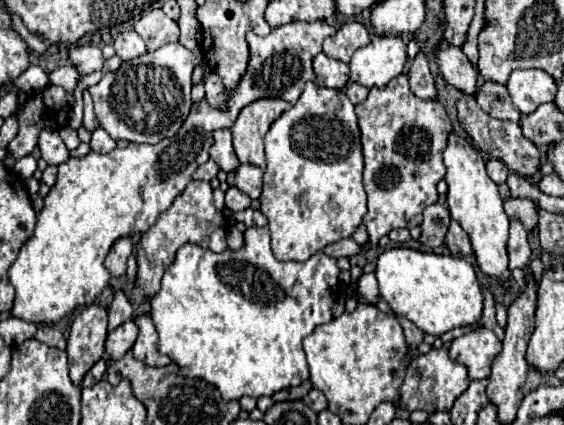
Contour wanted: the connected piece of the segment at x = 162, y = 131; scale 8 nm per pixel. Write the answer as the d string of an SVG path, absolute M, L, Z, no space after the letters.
M165 44L165 46L157 48L155 52L147 52L139 58L123 62L117 72L105 74L99 84L89 88L93 102L95 102L95 116L97 116L99 126L105 128L113 140L125 138L125 140L137 142L137 144L141 144L141 142L157 144L163 138L175 136L175 132L181 128L181 124L189 116L189 110L193 104L191 102L191 74L193 74L193 68L197 62L199 62L199 58L195 56L195 52L187 50L181 44Z

